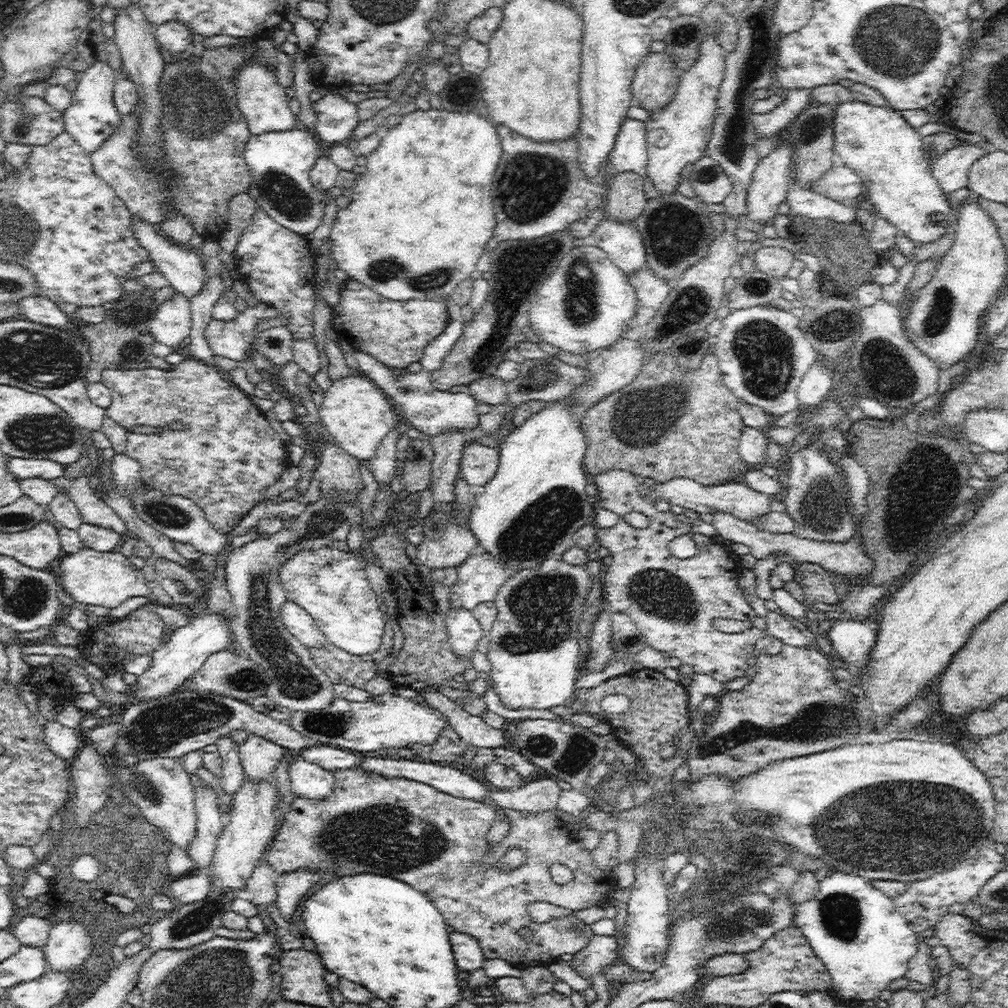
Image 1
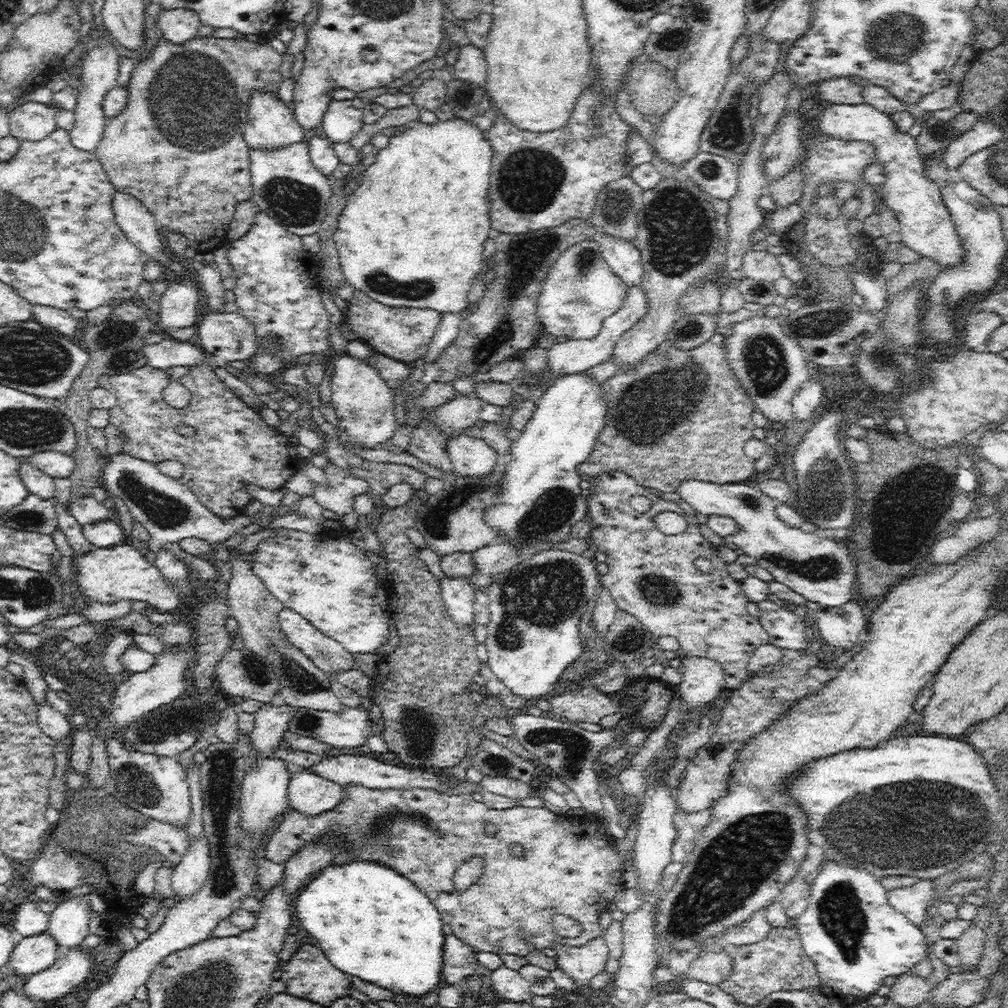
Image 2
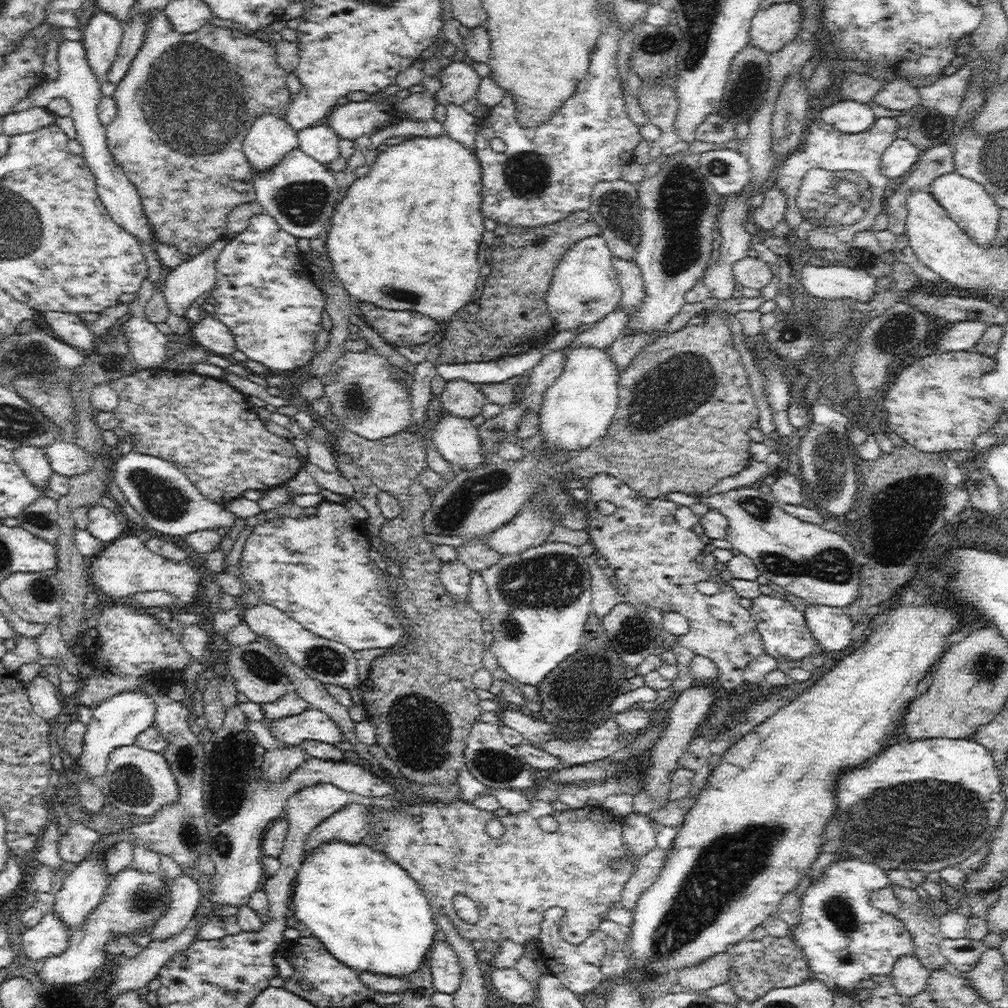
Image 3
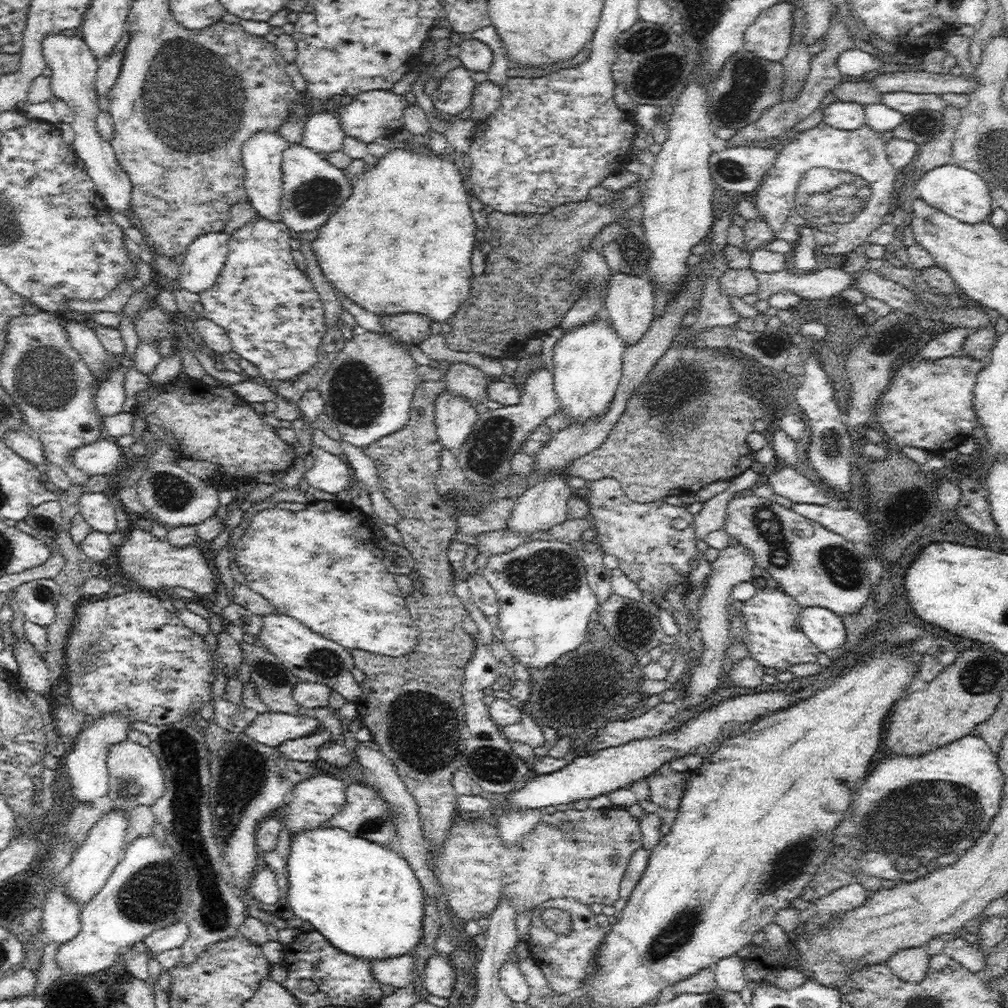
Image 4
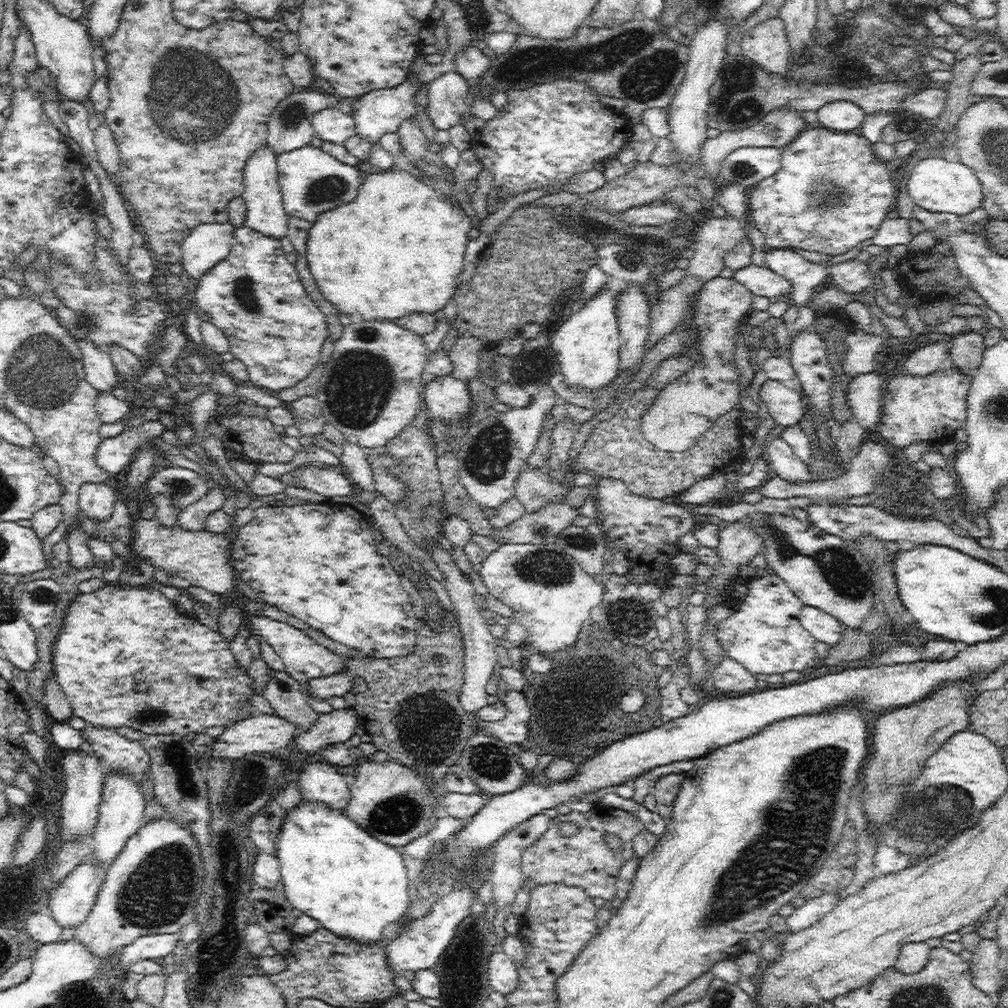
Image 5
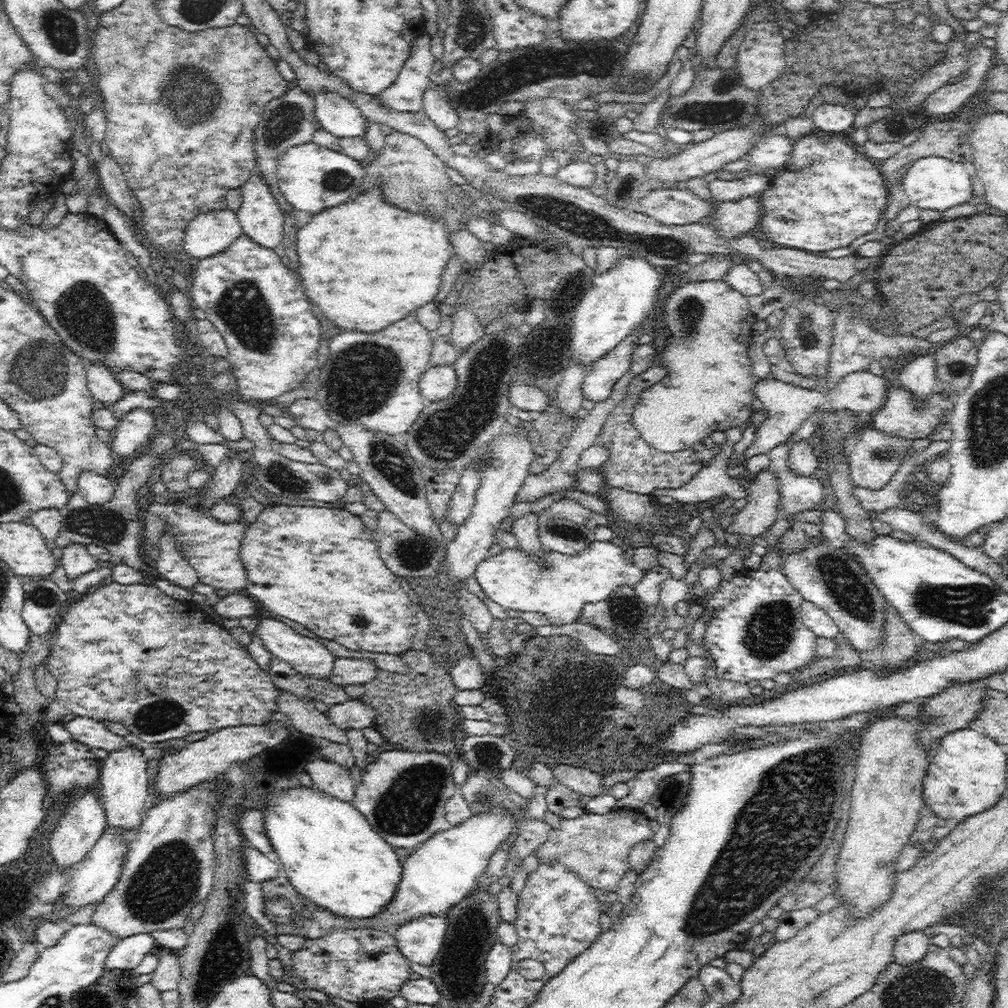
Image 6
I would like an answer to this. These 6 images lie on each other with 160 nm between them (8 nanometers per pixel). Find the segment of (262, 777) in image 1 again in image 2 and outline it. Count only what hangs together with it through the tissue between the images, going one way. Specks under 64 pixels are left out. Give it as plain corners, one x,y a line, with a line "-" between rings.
281,701
262,707
255,712
255,725
249,734
252,748
266,757
274,756
274,750
280,746
282,733
288,730
292,720
292,706

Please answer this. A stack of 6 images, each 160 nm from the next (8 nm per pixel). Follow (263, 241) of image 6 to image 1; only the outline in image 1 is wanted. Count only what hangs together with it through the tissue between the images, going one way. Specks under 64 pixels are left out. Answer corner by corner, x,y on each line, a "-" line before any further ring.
248,61
238,69
236,96
238,108
247,120
251,135
300,127
298,118
288,107
285,87
279,84
275,70
272,67
266,67
260,61

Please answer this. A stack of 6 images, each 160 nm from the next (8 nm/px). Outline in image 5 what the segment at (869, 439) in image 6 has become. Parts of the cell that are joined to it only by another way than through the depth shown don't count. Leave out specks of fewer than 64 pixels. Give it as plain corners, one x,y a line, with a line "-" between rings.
873,441
867,443
862,442
859,453
851,458
852,464
848,464
847,472
843,473
841,476
839,475
829,480
790,483
790,481
781,479
776,475
771,475
762,486
756,488
756,491
768,498
806,496
806,498
820,501
844,500
852,498
852,496
862,496
863,494
870,494
873,492
876,482
880,480
883,472
888,470
887,466
890,464
890,460
892,460
892,458
890,458
888,446

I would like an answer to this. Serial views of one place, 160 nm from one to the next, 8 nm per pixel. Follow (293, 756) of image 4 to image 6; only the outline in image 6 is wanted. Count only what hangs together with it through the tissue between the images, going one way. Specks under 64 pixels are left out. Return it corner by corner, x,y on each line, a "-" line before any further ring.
349,698
346,702
332,705
326,713
333,724
346,731
348,728
360,730
372,726
377,712
359,698

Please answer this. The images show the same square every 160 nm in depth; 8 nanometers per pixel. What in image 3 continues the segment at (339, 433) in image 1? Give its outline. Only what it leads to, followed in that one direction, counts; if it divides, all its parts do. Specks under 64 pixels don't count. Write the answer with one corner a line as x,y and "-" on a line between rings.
371,347
364,352
344,351
321,378
337,424
368,440
403,435
413,422
411,397
392,377
395,366
389,360

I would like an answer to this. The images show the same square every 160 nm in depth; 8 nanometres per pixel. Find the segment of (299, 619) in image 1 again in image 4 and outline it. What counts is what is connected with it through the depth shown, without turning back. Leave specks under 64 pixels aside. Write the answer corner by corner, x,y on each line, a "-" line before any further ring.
282,613
260,614
262,628
260,629
261,642
274,653
280,662
294,673
299,680
323,682
331,690
342,695
347,702
354,702
361,697
361,683
352,677
352,668
355,667
352,653
344,646
336,644
321,634
312,632
298,619

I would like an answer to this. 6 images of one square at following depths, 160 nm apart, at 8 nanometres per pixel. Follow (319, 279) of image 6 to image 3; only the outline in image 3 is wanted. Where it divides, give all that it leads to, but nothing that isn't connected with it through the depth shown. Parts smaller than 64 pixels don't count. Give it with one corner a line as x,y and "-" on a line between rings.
446,134
436,137
409,137
401,144
390,145
380,152
375,158
369,173
365,177
356,179
348,189
346,196
340,200
332,214
329,230
325,233
325,246
327,250
324,256
328,256
332,263
335,276
349,293
350,297
357,298
359,302
368,302
385,310
410,310
432,318
438,322
439,328
435,336
428,342
428,347
434,347
441,343
446,333
442,329
444,322
453,318
464,306
471,302
472,295
476,290
476,283
480,275
478,263
478,246
482,242
484,234
484,216
480,210
482,202
482,173
480,173
480,161
475,148
466,147
460,142
450,138

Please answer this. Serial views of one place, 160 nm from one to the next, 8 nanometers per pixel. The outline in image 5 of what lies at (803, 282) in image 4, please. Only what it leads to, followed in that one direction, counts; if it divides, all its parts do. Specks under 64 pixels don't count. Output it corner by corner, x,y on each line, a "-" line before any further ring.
752,264
737,270
733,279
744,284
753,296
762,296
773,300
784,294
791,296
793,287
790,280
779,276
771,268

